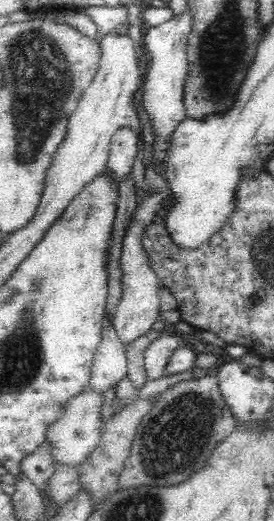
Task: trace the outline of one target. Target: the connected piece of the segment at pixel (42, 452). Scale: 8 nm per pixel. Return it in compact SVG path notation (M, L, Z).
M43 442L32 454L22 460L20 468L39 490L43 490L55 472L51 445Z

